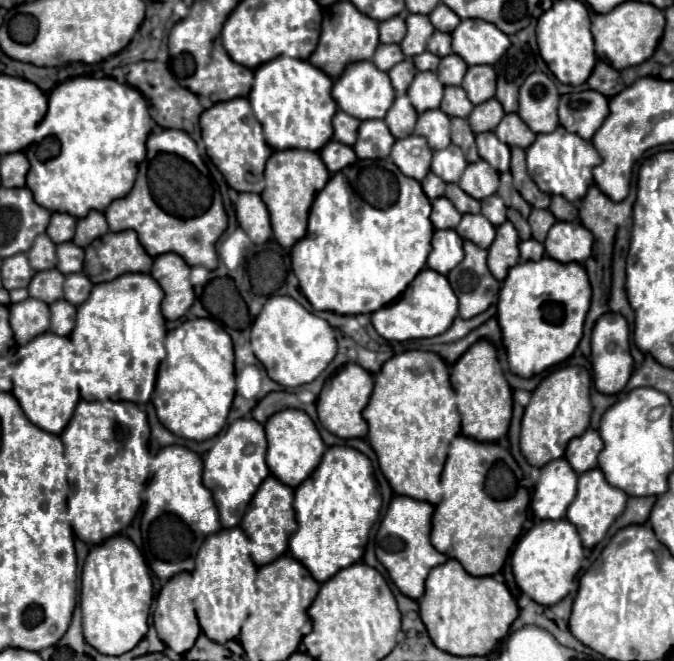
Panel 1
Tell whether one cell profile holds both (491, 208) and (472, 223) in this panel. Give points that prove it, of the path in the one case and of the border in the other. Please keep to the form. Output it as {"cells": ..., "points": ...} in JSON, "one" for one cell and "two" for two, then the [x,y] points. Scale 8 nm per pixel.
{"cells":"two","points":[[481,213],[486,218],[488,218],[488,220],[490,220],[490,222],[496,227]]}

